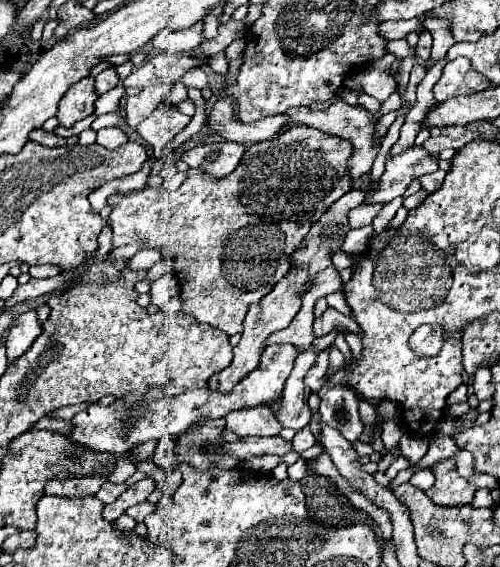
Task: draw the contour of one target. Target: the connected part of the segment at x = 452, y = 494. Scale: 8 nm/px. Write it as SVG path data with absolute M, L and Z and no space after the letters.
M454 458L442 460L430 468L436 476L432 488L426 490L426 496L438 506L466 506L472 502L478 486L470 484L456 472Z

